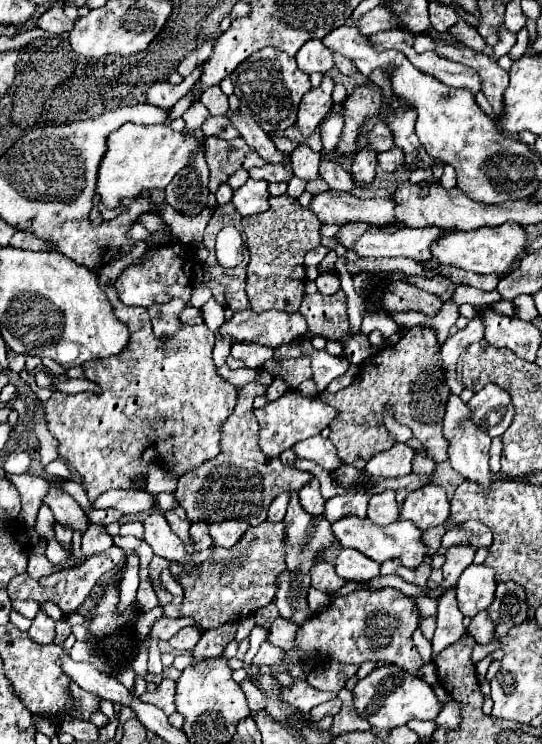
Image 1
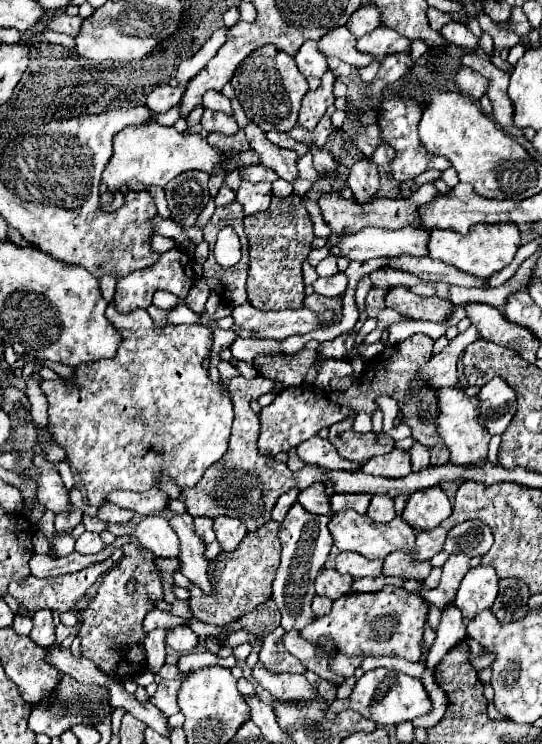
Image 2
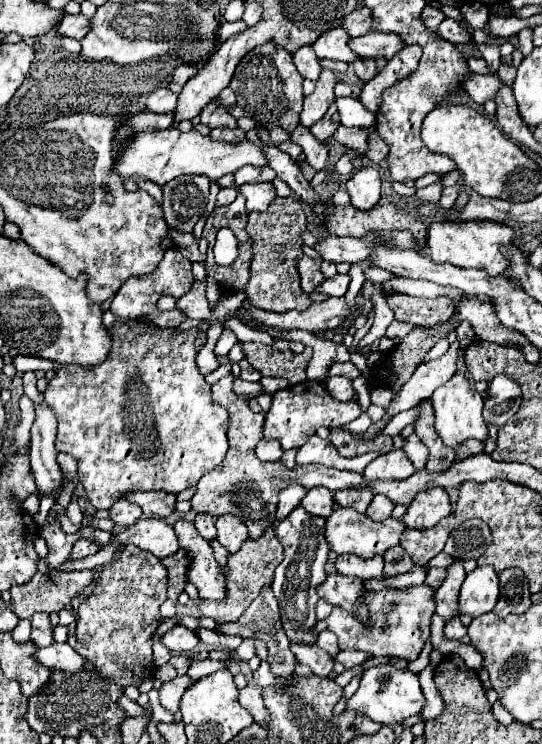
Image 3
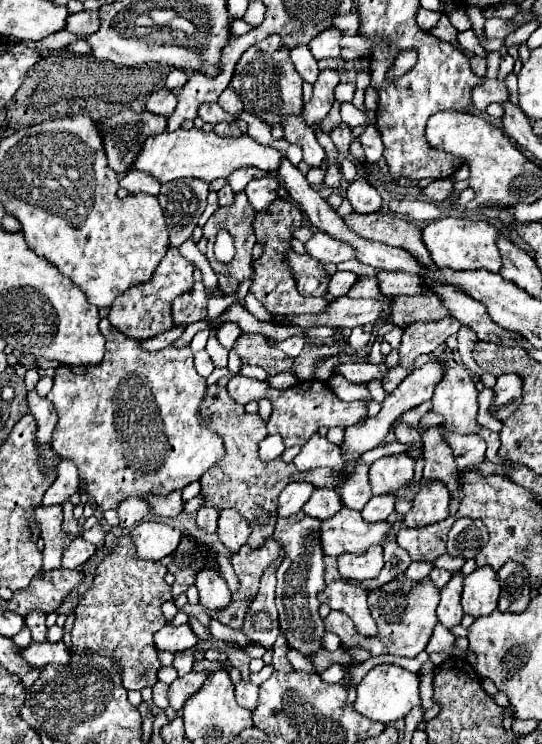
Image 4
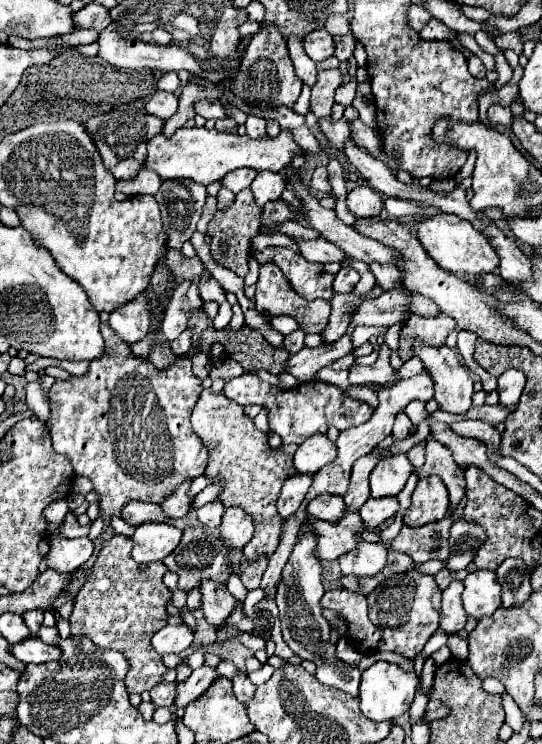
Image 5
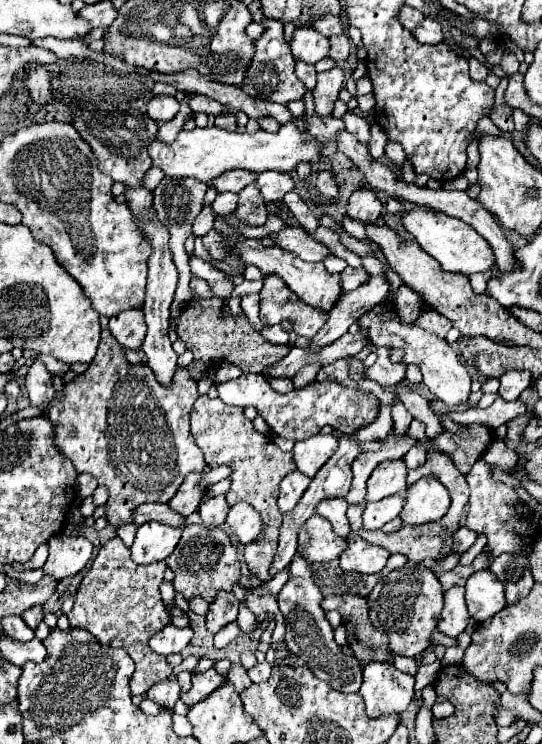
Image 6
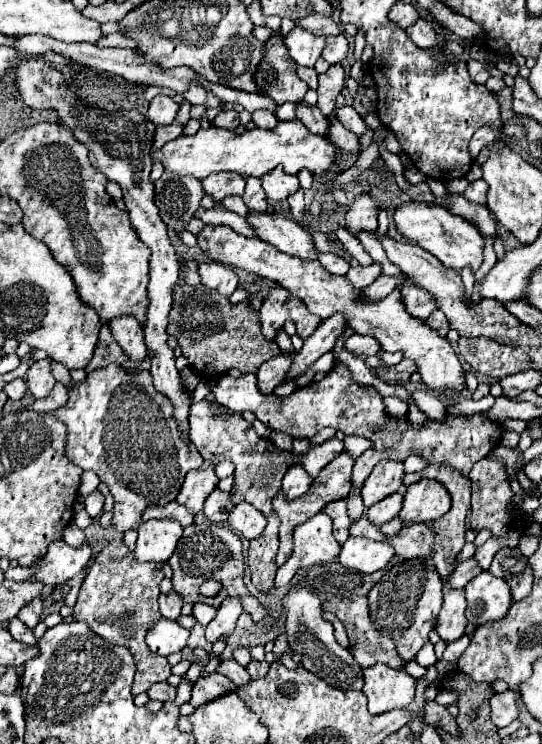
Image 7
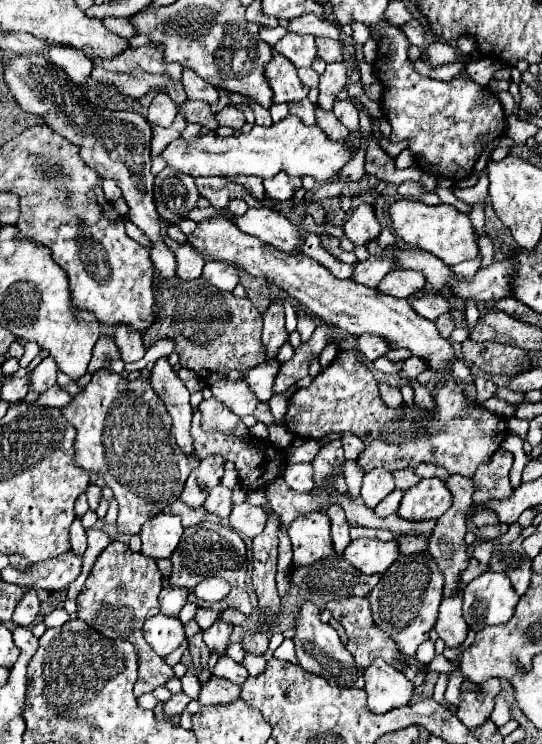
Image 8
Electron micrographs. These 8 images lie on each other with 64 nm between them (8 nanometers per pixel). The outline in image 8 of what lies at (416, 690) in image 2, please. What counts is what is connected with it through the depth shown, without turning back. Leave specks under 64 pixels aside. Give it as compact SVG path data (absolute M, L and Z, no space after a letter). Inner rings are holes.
M382 658L374 660L372 666L364 670L364 680L368 708L374 714L384 714L392 708L406 706L414 696L414 684L402 672L388 666Z

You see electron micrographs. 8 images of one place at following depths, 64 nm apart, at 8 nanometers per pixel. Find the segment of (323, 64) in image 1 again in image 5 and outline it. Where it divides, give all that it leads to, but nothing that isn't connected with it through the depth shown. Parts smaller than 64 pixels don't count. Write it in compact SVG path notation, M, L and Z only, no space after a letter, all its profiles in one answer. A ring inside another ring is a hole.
M288 38L288 50L290 50L290 58L294 62L296 74L302 78L304 84L312 86L316 82L316 62L312 62L312 58L308 58L308 54L304 52L302 40L300 38Z

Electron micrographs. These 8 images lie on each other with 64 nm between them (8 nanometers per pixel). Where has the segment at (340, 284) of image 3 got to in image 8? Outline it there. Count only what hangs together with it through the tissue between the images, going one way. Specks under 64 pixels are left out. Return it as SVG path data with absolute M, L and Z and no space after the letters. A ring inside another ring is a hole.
M382 254L382 256L370 256L366 262L358 262L354 268L354 276L352 280L364 286L374 288L394 266L396 262L392 260L390 254Z

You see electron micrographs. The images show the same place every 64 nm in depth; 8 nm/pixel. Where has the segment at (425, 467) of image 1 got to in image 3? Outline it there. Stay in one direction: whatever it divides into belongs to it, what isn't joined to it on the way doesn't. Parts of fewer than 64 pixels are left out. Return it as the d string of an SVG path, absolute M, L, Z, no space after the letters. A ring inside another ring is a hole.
M412 434L410 438L406 438L406 446L404 446L406 456L414 462L414 468L420 470L426 466L428 460L428 448L420 442L420 438L416 438L416 434Z

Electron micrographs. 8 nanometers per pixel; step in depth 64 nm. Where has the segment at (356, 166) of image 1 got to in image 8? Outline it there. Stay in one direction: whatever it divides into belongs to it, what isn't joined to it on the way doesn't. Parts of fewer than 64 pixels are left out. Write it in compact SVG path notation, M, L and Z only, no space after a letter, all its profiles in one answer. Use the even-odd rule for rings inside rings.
M366 202L356 206L352 210L348 222L344 224L344 232L346 232L346 238L350 242L354 242L356 246L378 238L380 224L378 224L378 220L374 216L374 206L366 204Z

